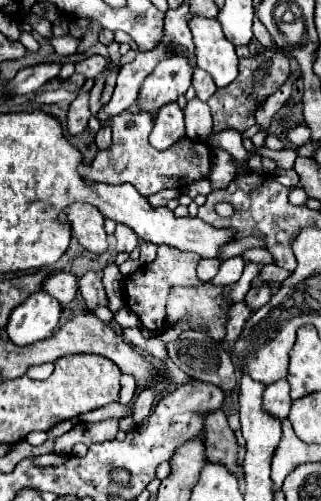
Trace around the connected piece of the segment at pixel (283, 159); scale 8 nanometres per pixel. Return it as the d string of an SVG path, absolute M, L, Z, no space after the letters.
M261 146L256 148L255 151L249 151L249 157L255 154L260 154L263 157L270 158L276 162L278 168L282 168L285 170L292 169L297 158L297 150L296 149L284 149L280 151L273 151L265 146Z

